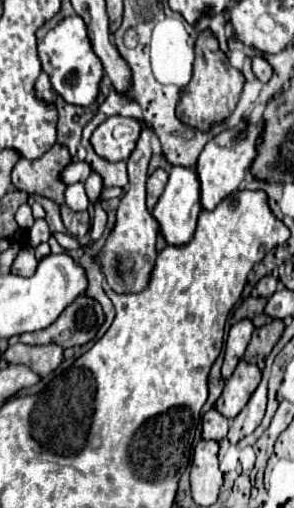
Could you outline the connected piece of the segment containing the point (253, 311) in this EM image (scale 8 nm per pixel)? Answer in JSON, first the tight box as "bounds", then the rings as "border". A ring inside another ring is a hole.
{"bounds":[236,298,270,326],"border":[[[248,298],[242,302],[242,306],[236,310],[236,318],[250,318],[256,326],[262,326],[270,322],[270,318],[264,314],[266,300],[264,298]]]}

